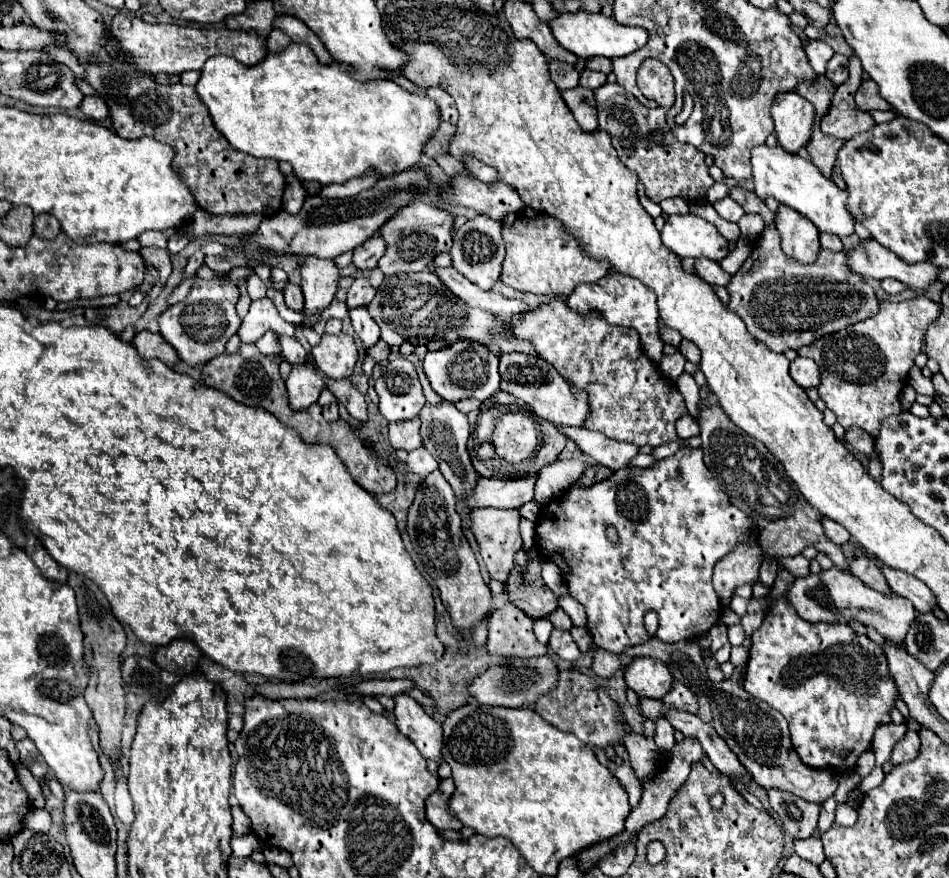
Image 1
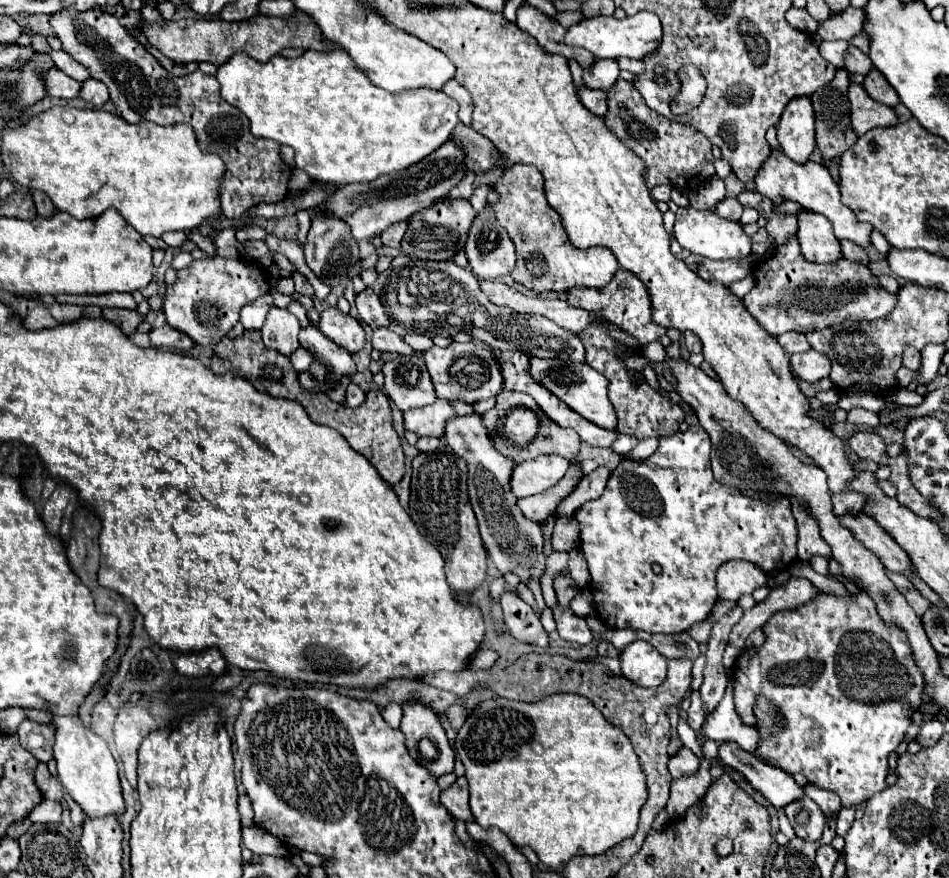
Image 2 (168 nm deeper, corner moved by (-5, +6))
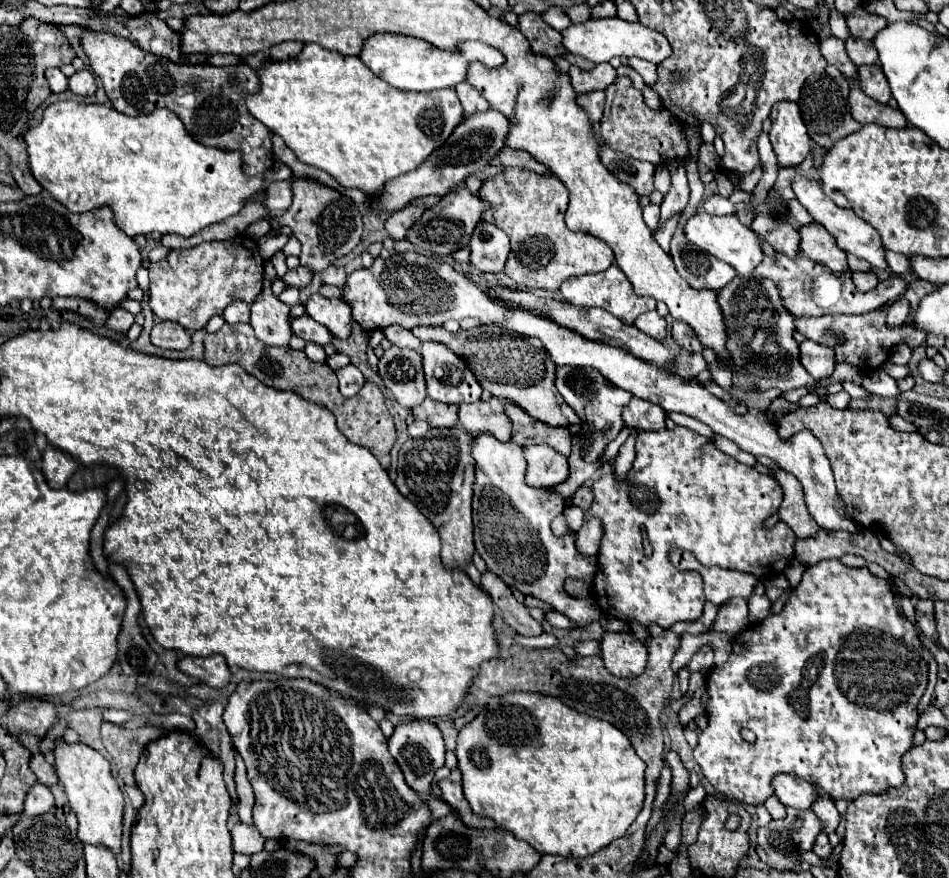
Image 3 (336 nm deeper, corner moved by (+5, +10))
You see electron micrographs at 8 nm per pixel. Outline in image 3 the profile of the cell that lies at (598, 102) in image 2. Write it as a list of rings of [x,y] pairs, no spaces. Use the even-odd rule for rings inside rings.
[[[592,92],[592,94],[578,94],[576,102],[590,114],[592,122],[598,122],[604,112],[604,92]]]

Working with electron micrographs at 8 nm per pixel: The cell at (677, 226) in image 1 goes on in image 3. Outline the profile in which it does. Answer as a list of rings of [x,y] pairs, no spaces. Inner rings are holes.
[[[698,212],[692,218],[688,218],[684,226],[684,236],[698,248],[706,250],[708,254],[714,254],[716,258],[724,260],[726,264],[732,264],[738,274],[752,274],[752,270],[762,260],[760,250],[760,236],[752,232],[750,226],[744,226],[736,214],[730,216],[710,216],[706,212]]]

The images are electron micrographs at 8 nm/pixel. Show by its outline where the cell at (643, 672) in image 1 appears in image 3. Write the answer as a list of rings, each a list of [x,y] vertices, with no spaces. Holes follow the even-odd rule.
[[[606,632],[600,648],[604,666],[618,678],[634,678],[646,670],[648,648],[632,634]]]

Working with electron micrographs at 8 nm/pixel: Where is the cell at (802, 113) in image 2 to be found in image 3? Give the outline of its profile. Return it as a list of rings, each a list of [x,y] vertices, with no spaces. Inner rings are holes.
[[[778,102],[772,112],[770,142],[780,166],[798,166],[810,152],[810,138],[796,102]]]

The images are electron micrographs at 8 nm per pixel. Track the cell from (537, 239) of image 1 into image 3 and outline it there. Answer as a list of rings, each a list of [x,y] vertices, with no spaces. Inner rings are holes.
[[[504,168],[500,174],[484,180],[478,198],[484,198],[490,206],[482,220],[500,226],[510,238],[512,250],[504,272],[520,286],[558,290],[566,278],[604,272],[614,262],[608,244],[590,234],[570,232],[566,228],[564,212],[568,208],[568,190],[554,176]]]

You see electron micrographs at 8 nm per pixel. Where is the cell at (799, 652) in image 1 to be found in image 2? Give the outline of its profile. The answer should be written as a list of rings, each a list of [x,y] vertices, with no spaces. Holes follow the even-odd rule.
[[[860,588],[858,594],[850,594],[848,598],[840,598],[840,596],[834,596],[834,594],[820,592],[808,604],[790,610],[782,610],[782,612],[774,614],[774,618],[770,618],[770,622],[764,624],[764,634],[766,634],[766,642],[762,644],[762,648],[758,648],[758,650],[744,650],[742,656],[738,658],[738,662],[732,668],[732,676],[734,676],[734,686],[732,686],[734,706],[736,706],[736,712],[738,712],[740,720],[746,726],[754,726],[756,724],[756,716],[754,716],[756,698],[758,696],[764,696],[768,702],[772,702],[774,706],[778,706],[778,710],[784,714],[786,726],[784,726],[782,734],[778,734],[778,740],[776,742],[758,742],[754,756],[758,760],[762,760],[762,762],[768,762],[768,764],[772,760],[772,764],[776,768],[780,768],[780,770],[784,770],[788,774],[796,774],[796,772],[798,774],[804,774],[814,786],[838,794],[840,800],[842,800],[842,806],[862,804],[868,798],[872,798],[876,792],[884,790],[886,788],[886,776],[888,776],[888,756],[892,752],[896,752],[898,746],[904,742],[912,714],[924,704],[924,684],[926,682],[924,682],[924,674],[922,674],[920,666],[914,662],[912,648],[910,648],[910,642],[906,638],[906,632],[902,628],[894,626],[894,622],[886,624],[878,616],[878,610],[876,610],[874,600]]]

